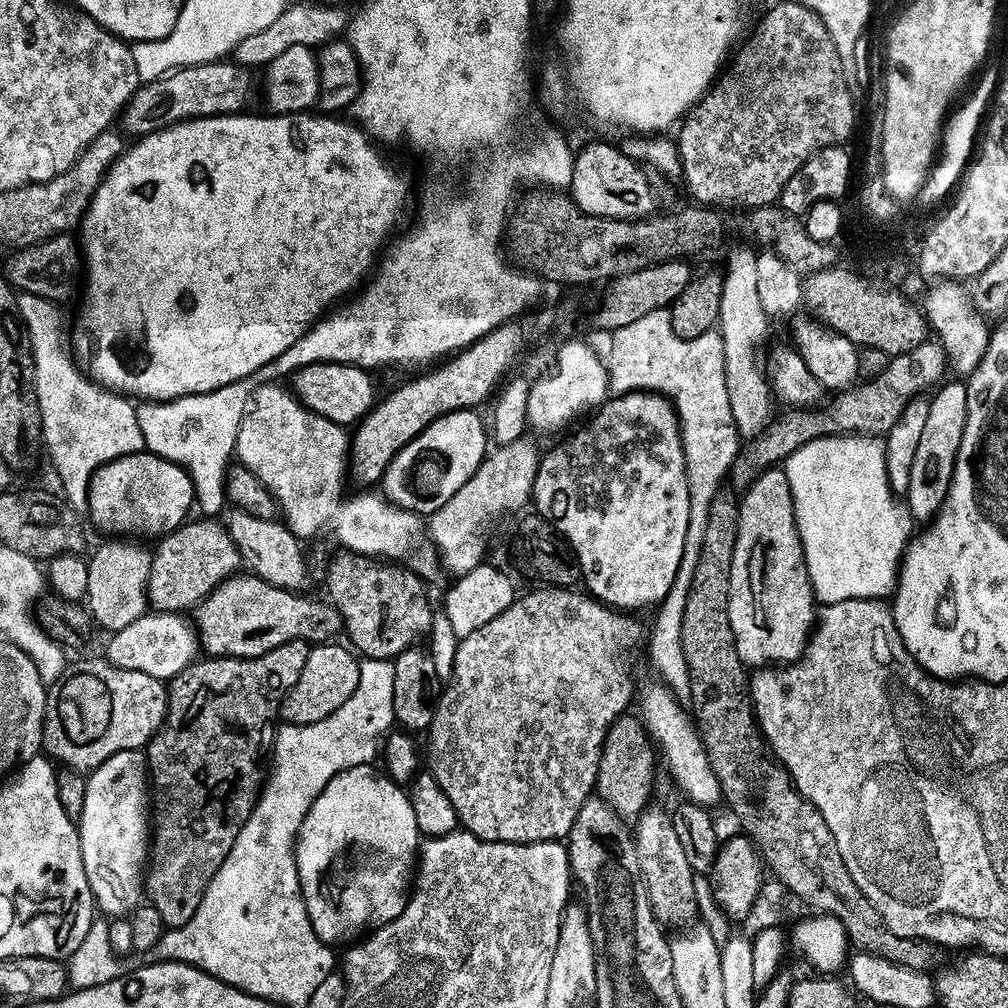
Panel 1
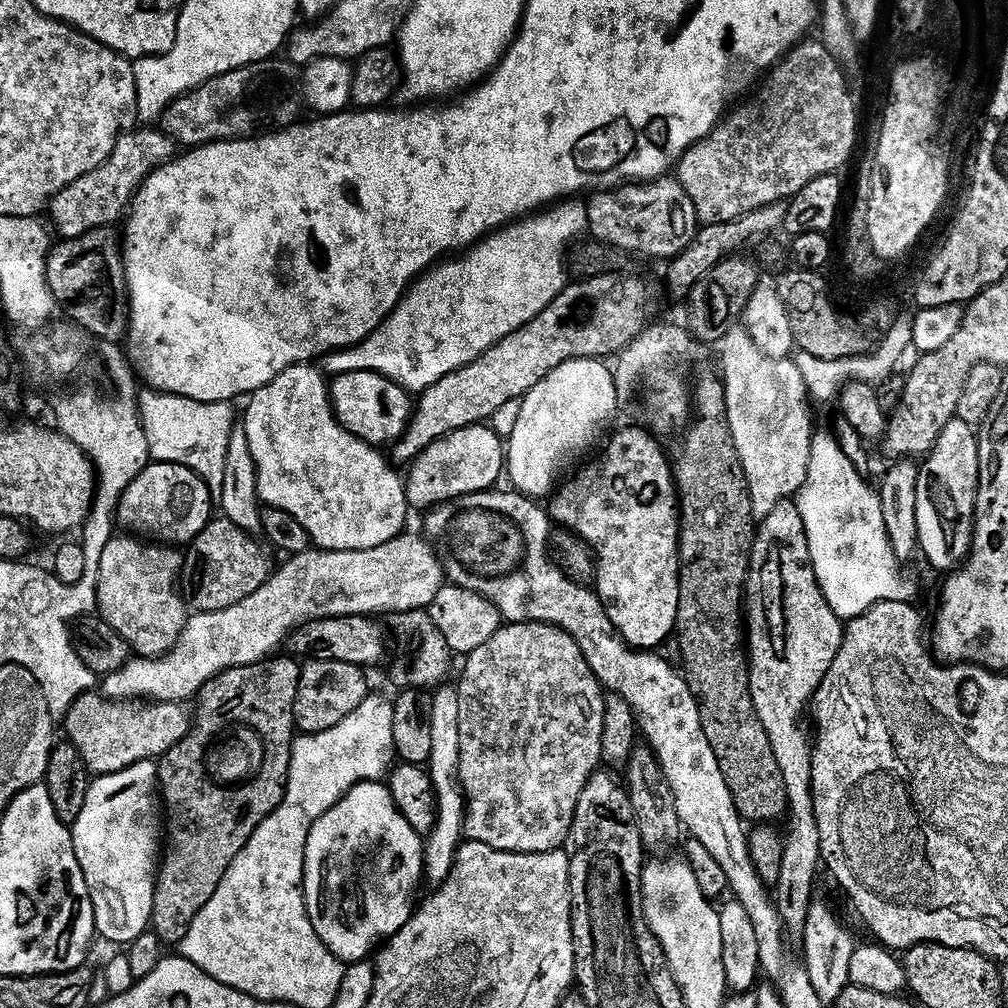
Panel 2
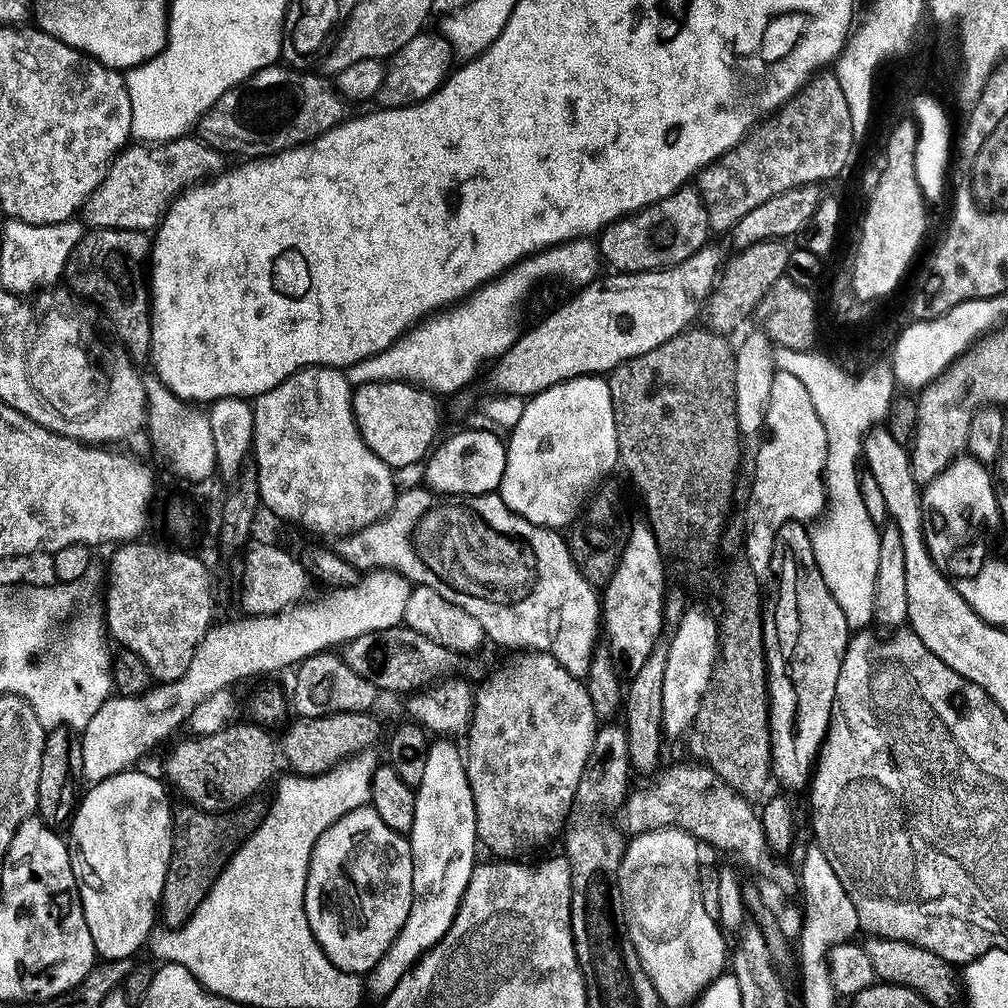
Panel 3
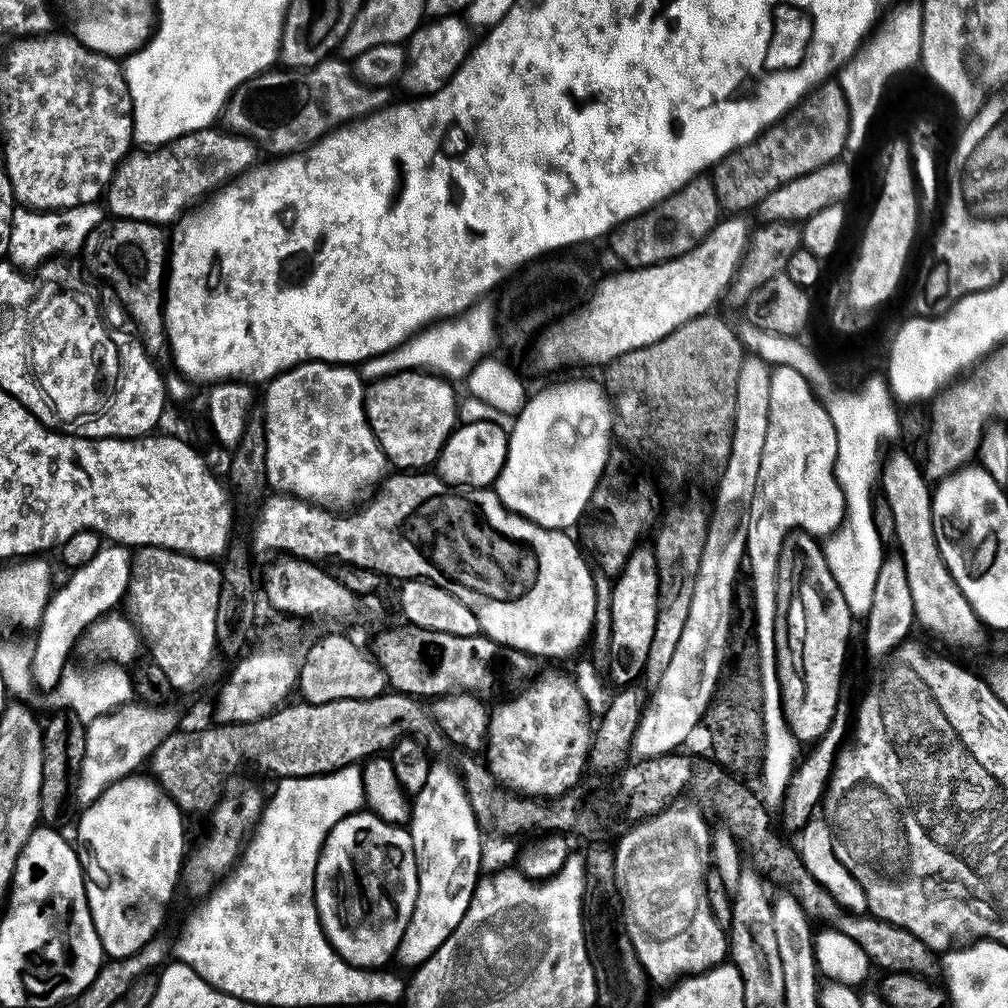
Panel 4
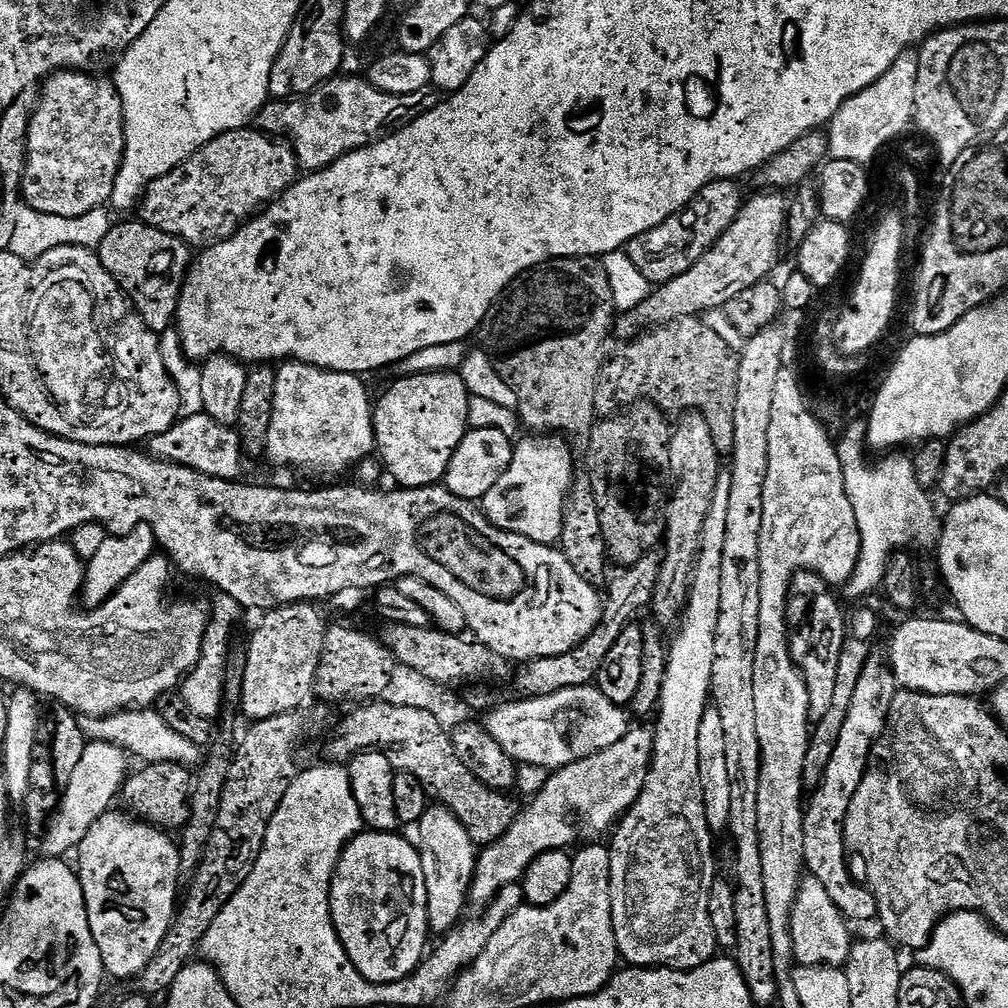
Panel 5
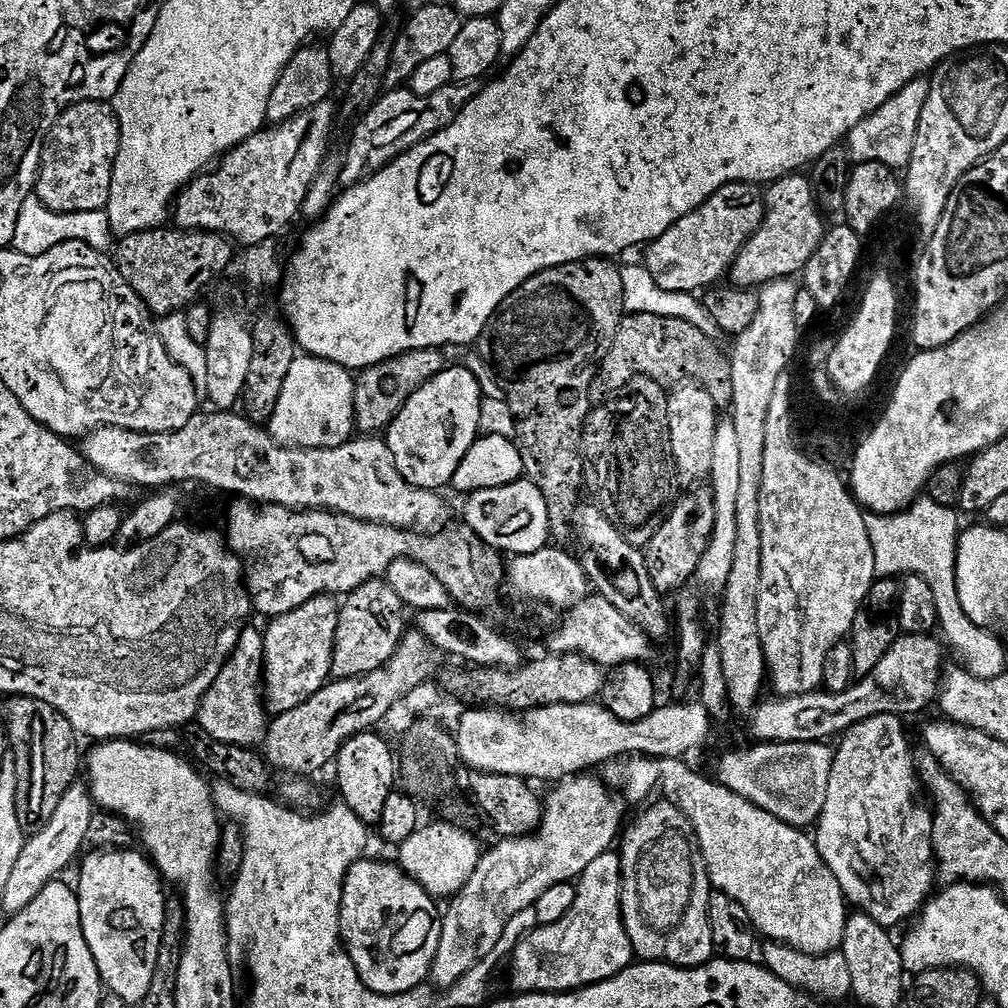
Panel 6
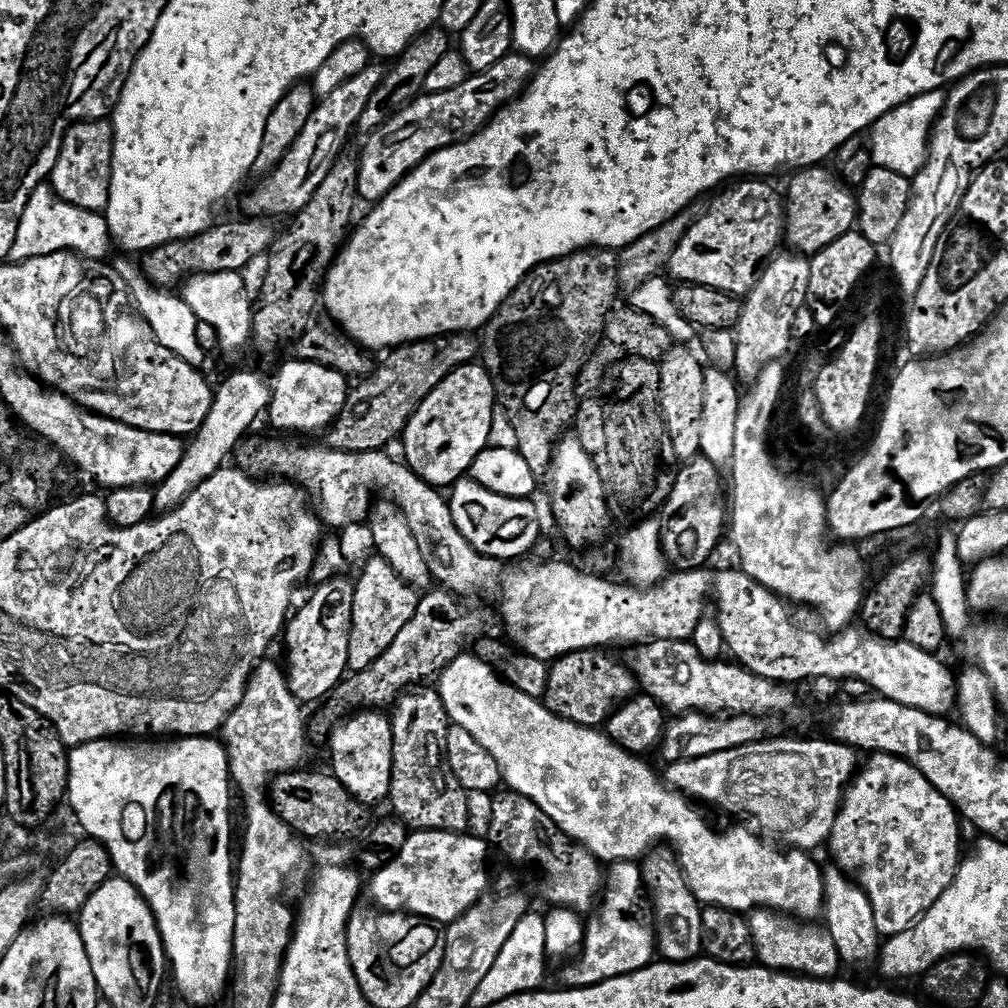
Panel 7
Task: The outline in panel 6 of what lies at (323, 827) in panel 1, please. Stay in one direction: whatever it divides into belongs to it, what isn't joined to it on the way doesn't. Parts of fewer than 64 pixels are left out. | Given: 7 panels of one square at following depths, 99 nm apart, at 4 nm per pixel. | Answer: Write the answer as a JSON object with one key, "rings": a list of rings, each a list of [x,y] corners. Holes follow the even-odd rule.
{"rings":[[[361,858],[357,864],[352,864],[346,874],[346,882],[342,890],[342,906],[340,907],[340,938],[344,941],[344,948],[348,951],[348,957],[352,959],[354,966],[358,970],[360,981],[378,994],[393,996],[394,994],[402,994],[406,990],[414,990],[421,987],[429,979],[432,971],[432,963],[438,954],[438,942],[442,938],[442,926],[444,922],[441,909],[436,909],[437,901],[428,895],[428,891],[418,881],[411,880],[404,873],[404,869],[400,867],[399,863],[392,862],[392,864],[387,864],[384,860],[368,859]]]}

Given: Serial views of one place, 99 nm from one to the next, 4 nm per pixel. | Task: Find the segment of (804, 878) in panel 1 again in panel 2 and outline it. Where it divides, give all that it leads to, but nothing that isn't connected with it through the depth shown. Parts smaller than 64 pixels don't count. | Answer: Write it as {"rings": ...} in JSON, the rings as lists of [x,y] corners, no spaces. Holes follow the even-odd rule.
{"rings":[[[719,375],[700,380],[700,424],[687,425],[684,445],[674,456],[676,494],[680,510],[680,589],[675,639],[680,639],[684,655],[682,673],[700,707],[702,726],[706,732],[726,785],[733,794],[737,810],[745,821],[776,822],[788,812],[788,795],[778,758],[770,746],[770,738],[754,710],[750,694],[750,661],[746,647],[746,589],[752,543],[756,540],[758,517],[750,502],[746,474],[734,446],[728,425],[724,397],[724,381]]]}

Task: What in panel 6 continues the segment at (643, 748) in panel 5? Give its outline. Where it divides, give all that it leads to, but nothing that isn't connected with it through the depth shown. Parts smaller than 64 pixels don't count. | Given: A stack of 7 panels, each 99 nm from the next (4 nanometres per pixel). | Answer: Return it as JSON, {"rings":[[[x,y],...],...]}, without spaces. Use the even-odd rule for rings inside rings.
{"rings":[[[577,774],[559,781],[543,801],[544,816],[531,836],[497,839],[497,844],[481,855],[470,882],[451,897],[452,905],[442,916],[442,938],[430,973],[437,989],[453,988],[479,960],[485,960],[518,910],[535,908],[550,886],[579,881],[594,858],[613,851],[622,832],[622,800],[619,795],[611,796],[607,786],[592,776]]]}

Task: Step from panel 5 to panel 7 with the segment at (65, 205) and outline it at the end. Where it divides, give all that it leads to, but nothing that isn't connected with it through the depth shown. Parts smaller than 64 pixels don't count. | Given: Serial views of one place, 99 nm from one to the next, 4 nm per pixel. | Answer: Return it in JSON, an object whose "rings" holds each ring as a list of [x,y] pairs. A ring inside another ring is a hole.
{"rings":[[[111,119],[85,120],[73,124],[64,135],[58,162],[50,177],[52,189],[66,202],[87,212],[103,213],[110,202],[110,178],[112,177],[112,151],[116,132]]]}

